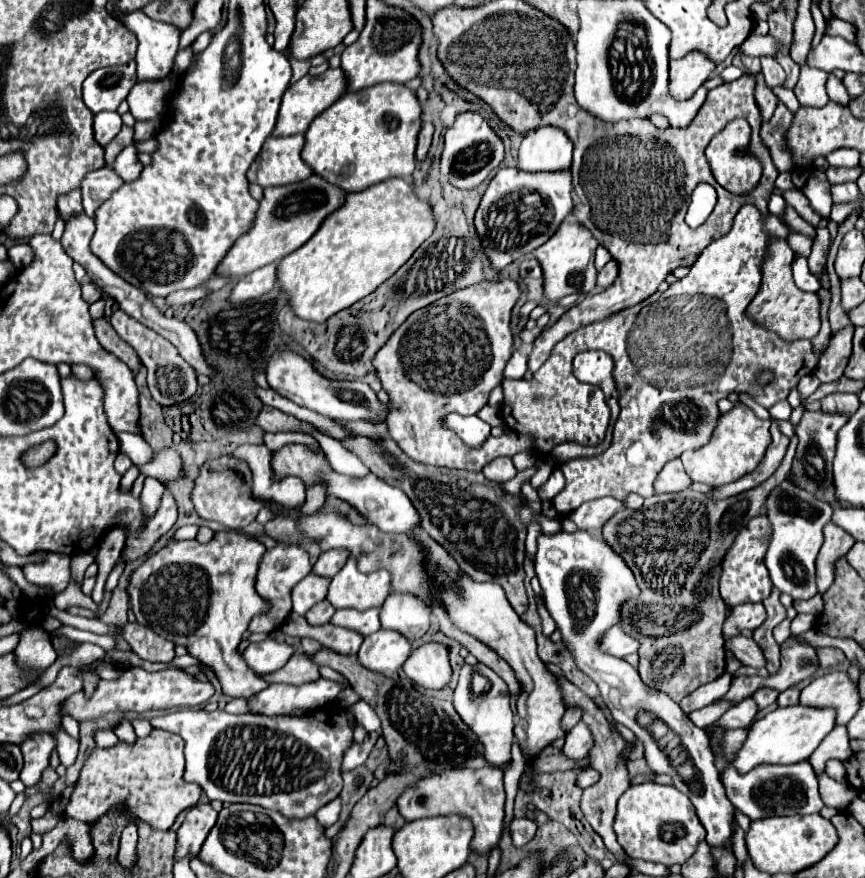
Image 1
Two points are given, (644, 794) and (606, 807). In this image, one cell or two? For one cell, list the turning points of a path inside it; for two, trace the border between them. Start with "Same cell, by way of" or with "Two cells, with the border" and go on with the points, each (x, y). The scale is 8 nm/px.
Two cells, with the border (627, 856), (620, 844), (618, 844), (616, 833), (613, 831), (613, 823), (616, 817), (618, 800), (631, 785)

